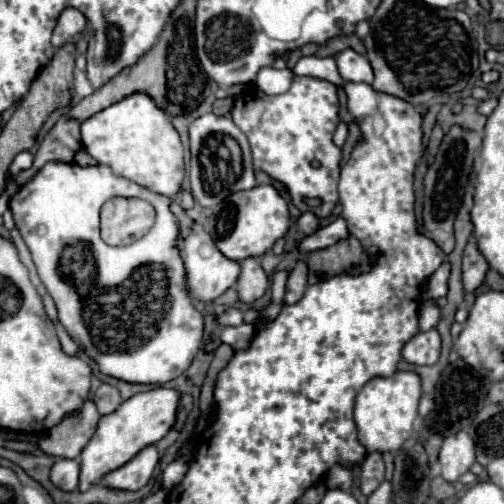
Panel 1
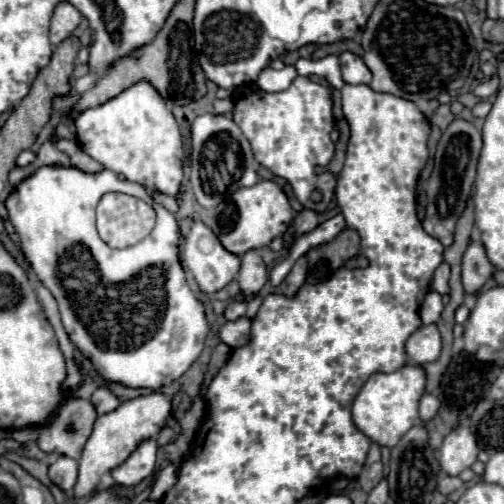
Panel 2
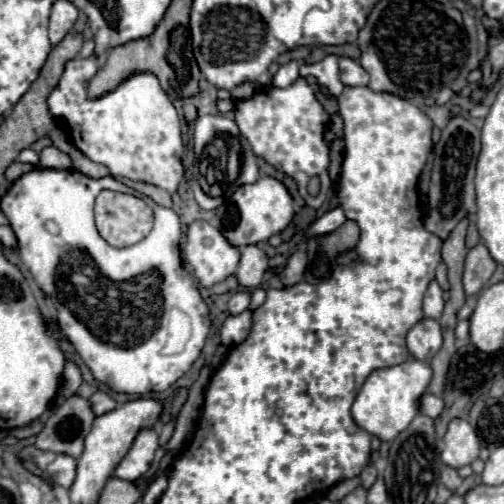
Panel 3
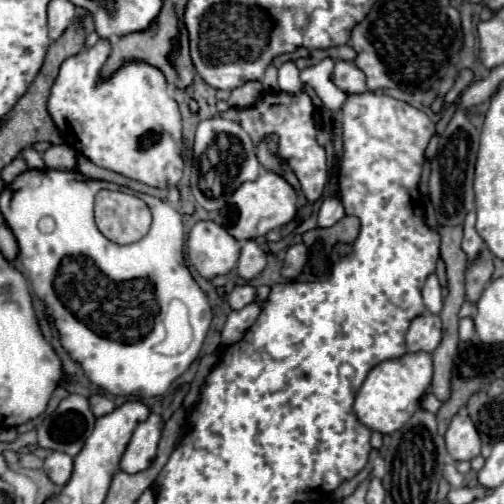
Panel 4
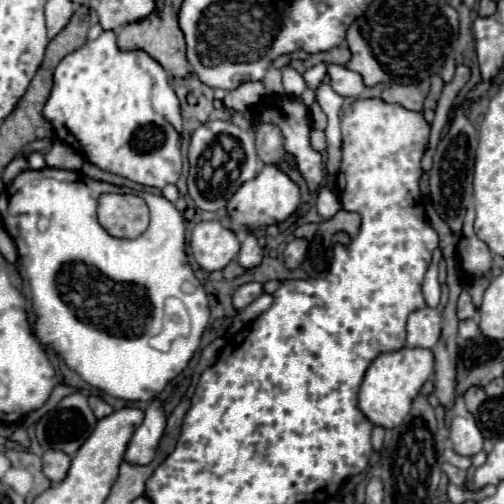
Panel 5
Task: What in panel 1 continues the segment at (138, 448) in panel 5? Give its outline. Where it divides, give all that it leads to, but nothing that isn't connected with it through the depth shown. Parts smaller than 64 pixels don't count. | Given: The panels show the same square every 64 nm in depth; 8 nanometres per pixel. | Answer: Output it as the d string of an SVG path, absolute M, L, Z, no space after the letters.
M148 446L142 452L138 452L124 468L112 470L104 476L104 482L108 488L114 490L140 490L148 484L152 478L152 472L158 464L158 450L156 446Z

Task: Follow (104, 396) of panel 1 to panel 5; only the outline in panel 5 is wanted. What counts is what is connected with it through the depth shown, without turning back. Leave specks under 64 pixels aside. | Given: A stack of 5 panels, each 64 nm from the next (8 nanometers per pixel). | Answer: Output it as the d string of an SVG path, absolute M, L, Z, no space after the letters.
M90 396L88 402L90 402L90 408L92 408L92 412L94 412L96 418L104 418L104 416L108 416L108 414L114 412L114 408L106 400L102 400L100 396Z

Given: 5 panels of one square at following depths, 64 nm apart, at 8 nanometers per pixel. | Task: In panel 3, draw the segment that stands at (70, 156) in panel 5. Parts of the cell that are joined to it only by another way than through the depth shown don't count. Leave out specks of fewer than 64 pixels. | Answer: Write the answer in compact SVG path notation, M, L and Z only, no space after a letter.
M48 146L48 148L44 148L40 152L38 168L62 168L62 170L68 170L68 168L72 168L72 162L64 152L60 152L54 146Z

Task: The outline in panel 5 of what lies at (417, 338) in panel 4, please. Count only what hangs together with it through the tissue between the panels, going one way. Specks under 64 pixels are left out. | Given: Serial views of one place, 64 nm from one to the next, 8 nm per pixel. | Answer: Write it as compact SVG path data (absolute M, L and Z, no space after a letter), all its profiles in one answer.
M426 306L422 310L412 312L412 316L408 318L406 346L432 350L440 340L440 324L442 324L442 316L434 308Z

